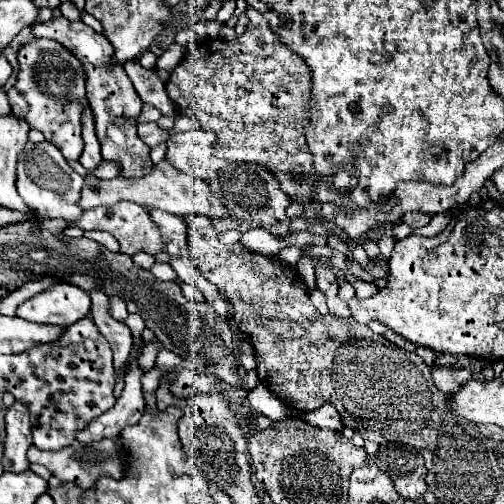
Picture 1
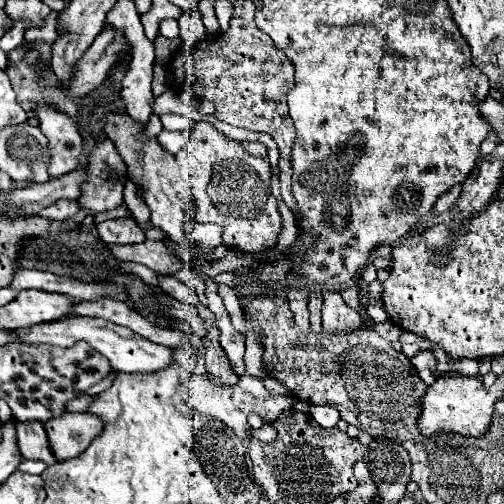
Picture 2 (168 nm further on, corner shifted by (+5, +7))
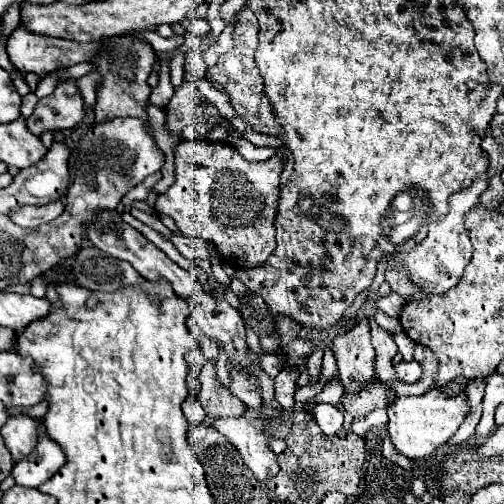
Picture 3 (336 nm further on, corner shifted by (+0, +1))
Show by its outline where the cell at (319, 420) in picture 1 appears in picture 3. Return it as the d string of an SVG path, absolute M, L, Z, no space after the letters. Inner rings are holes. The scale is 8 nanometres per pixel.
M317 404L313 410L313 416L315 416L321 432L327 436L337 434L343 426L343 414L331 404Z

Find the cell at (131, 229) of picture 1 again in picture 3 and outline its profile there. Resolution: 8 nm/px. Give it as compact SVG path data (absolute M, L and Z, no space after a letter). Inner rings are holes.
M51 202L45 206L21 206L15 212L9 212L11 222L15 222L21 228L39 228L45 222L51 222L63 212L61 202Z

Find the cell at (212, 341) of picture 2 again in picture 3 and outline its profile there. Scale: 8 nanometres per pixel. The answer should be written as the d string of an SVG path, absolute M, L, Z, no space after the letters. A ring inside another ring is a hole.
M207 362L205 370L201 370L199 384L201 384L199 404L207 414L205 422L211 422L215 418L235 418L245 414L247 408L243 406L243 402L239 402L239 398L235 398L227 388L219 384L213 362Z

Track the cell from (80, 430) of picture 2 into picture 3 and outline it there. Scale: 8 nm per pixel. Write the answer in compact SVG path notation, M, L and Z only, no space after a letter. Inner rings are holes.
M43 432L39 434L39 444L35 450L25 458L25 462L17 462L13 466L13 478L17 486L27 486L27 488L37 488L43 482L47 482L59 466L63 466L65 458L59 446L51 442Z

